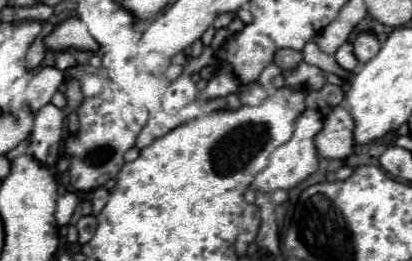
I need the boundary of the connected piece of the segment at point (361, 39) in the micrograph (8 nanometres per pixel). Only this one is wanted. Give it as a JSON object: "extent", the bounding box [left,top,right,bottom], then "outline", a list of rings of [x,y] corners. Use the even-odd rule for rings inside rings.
{"extent":[354,30,380,64],"outline":[[[364,30],[364,32],[358,32],[358,36],[354,38],[354,54],[356,54],[356,58],[362,62],[362,64],[366,64],[368,60],[372,60],[376,54],[378,54],[378,50],[380,50],[380,40],[376,38],[376,34],[374,32],[368,32],[368,30]]]}

